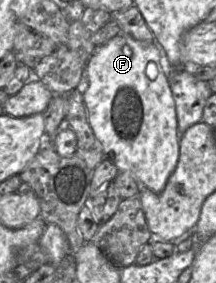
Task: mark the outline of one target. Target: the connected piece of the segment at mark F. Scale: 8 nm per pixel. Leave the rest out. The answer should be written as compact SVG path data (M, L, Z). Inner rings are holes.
M119 34L96 48L86 65L85 73L89 87L83 94L84 105L89 124L102 145L105 157L112 160L120 172L131 173L140 186L155 193L162 192L178 163L179 133L175 101L160 63L158 48L153 43Z

